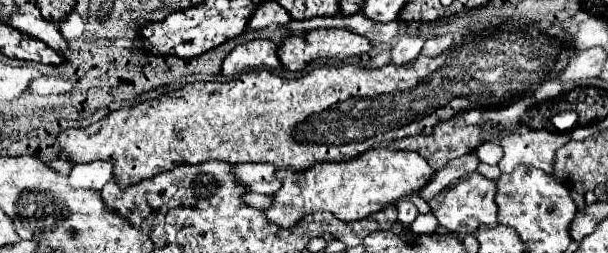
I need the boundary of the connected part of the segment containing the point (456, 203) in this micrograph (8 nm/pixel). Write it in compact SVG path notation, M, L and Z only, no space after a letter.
M469 173L467 177L463 177L461 181L457 181L453 187L443 189L441 193L437 193L429 201L429 207L431 207L433 215L437 217L437 221L439 221L439 225L443 229L465 237L469 233L475 233L479 229L479 225L487 225L487 227L495 227L497 225L495 191L497 191L495 181L485 179L479 173Z

